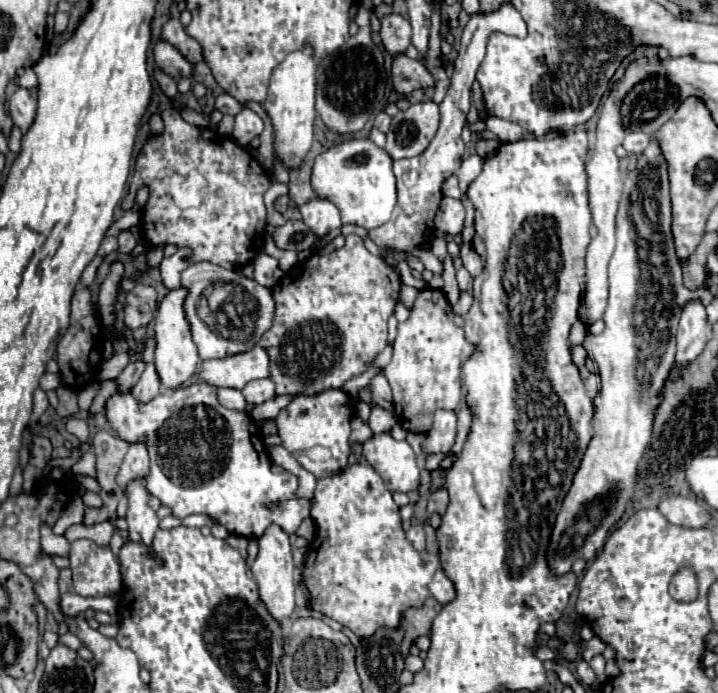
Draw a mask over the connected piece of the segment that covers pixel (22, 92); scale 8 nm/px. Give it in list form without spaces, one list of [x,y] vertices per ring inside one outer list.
[[[26,88],[16,90],[16,94],[8,100],[8,110],[14,124],[22,130],[22,134],[26,134],[36,118],[36,100],[30,96],[30,92]]]

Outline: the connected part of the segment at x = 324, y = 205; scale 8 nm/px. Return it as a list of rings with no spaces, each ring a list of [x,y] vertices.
[[[312,198],[308,204],[304,204],[304,206],[300,208],[300,212],[302,212],[304,224],[314,232],[314,236],[318,238],[318,244],[320,244],[320,246],[324,246],[322,238],[324,238],[328,232],[340,228],[340,212],[338,212],[338,208],[336,208],[332,202],[328,202],[328,200]]]

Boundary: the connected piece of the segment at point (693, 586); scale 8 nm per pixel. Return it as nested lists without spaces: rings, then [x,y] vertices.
[[[682,568],[670,582],[670,596],[678,602],[692,602],[698,596],[698,582],[690,568]]]

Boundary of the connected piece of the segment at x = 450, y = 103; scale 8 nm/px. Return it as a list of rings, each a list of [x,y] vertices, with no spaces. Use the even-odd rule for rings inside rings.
[[[506,4],[500,10],[490,12],[490,14],[470,16],[470,20],[464,28],[464,34],[462,34],[462,46],[460,46],[458,58],[454,62],[454,74],[450,78],[452,84],[448,88],[444,102],[440,104],[440,116],[442,116],[440,130],[436,132],[434,140],[420,156],[394,162],[394,174],[398,180],[398,204],[394,210],[394,216],[386,224],[368,230],[368,236],[380,248],[396,248],[396,250],[406,252],[408,256],[420,258],[420,260],[426,258],[426,250],[422,246],[426,244],[426,240],[430,238],[430,234],[434,230],[434,216],[436,216],[436,210],[442,200],[442,184],[448,176],[452,176],[460,168],[460,162],[462,162],[464,142],[462,142],[460,134],[466,124],[466,114],[470,110],[470,86],[474,82],[480,62],[484,60],[486,40],[492,32],[504,32],[504,34],[522,38],[522,36],[526,36],[526,24],[520,18],[518,10],[512,8],[510,4]]]

